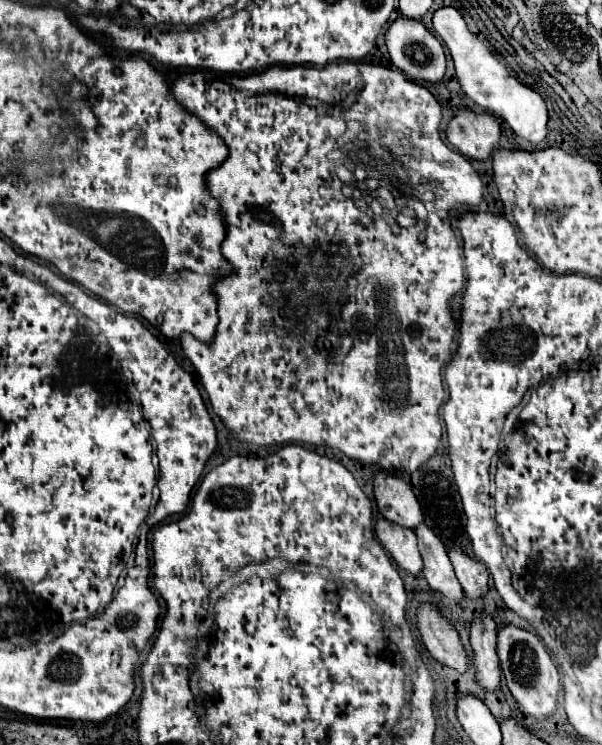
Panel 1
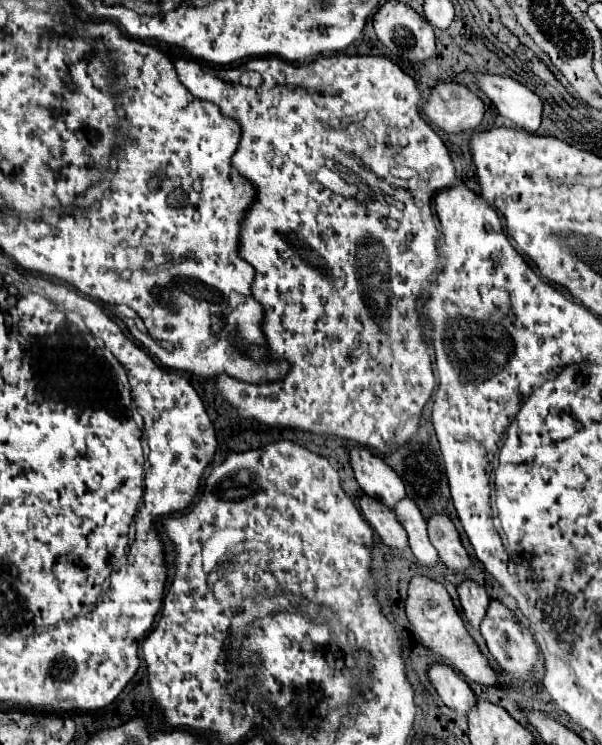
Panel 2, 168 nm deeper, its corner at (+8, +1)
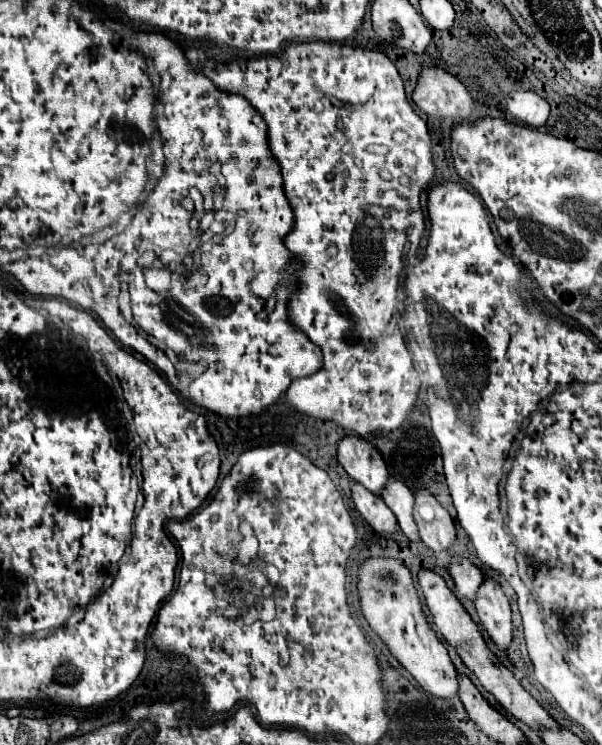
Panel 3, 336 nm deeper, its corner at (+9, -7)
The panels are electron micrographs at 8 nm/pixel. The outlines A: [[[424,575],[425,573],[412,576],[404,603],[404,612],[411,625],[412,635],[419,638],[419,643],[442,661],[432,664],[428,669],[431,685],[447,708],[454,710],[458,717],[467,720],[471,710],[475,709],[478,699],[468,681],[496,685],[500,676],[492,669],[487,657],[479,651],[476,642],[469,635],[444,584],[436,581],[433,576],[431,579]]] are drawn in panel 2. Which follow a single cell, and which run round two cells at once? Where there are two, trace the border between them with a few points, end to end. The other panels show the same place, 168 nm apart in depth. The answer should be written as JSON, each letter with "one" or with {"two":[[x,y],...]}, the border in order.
{"A":{"two":[[441,662],[450,665],[467,681]]}}

